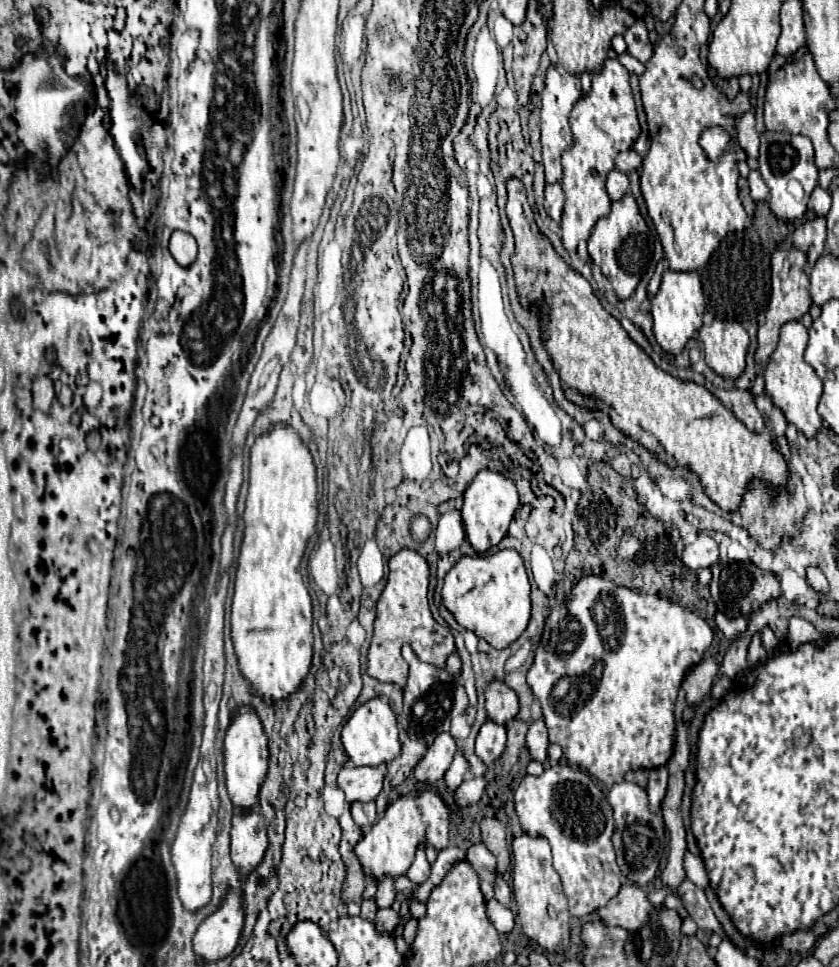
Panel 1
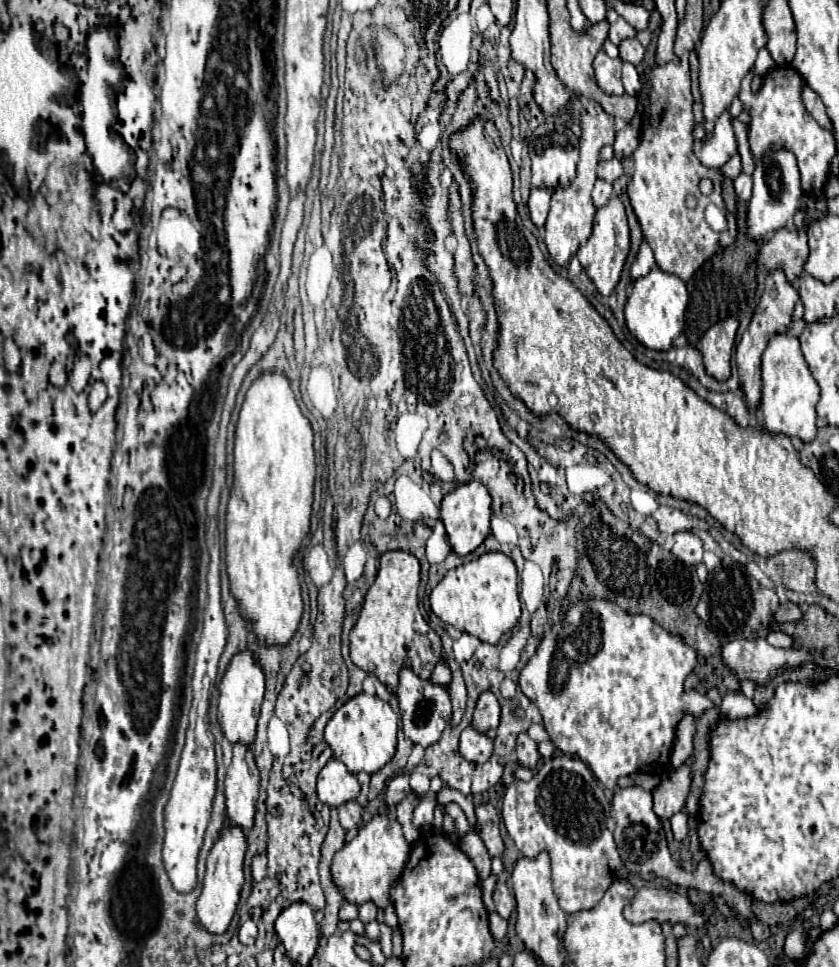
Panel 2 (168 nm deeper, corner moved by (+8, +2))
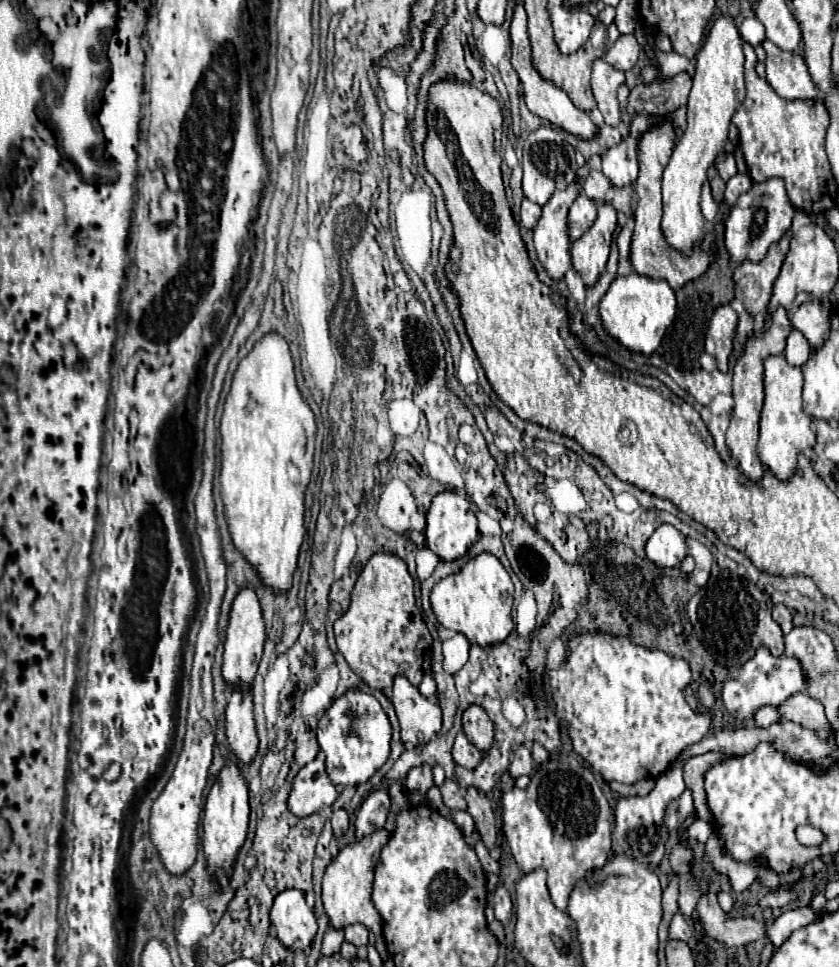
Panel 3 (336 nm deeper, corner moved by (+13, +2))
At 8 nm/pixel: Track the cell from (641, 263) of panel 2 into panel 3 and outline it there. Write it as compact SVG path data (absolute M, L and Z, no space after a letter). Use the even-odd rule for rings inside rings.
M632 221L626 223L618 235L618 249L620 249L620 259L630 263L630 245L632 245Z

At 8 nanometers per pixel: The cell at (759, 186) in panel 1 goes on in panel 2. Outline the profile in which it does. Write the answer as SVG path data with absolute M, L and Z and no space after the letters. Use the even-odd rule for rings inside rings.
M741 173L741 175L733 181L733 185L735 185L735 195L737 195L737 199L741 199L741 201L749 201L749 199L751 199L751 189L753 189L751 175Z

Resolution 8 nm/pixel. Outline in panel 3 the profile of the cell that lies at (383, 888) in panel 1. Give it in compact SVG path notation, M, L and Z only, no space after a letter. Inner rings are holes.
M362 923L348 925L344 931L346 931L346 941L354 943L356 947L358 947L358 945L366 945L366 943L368 943L368 929L366 929Z

